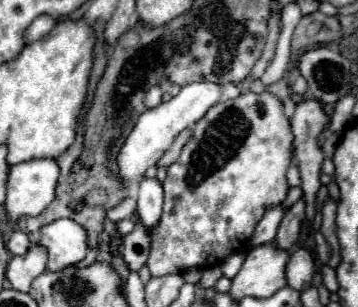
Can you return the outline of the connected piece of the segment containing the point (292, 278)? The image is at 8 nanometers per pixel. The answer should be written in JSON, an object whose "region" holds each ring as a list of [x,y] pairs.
{"region":[[[300,249],[298,253],[294,253],[288,267],[286,267],[288,285],[296,291],[308,289],[312,285],[314,273],[316,273],[316,261],[310,255],[310,251],[306,251],[306,249]]]}

